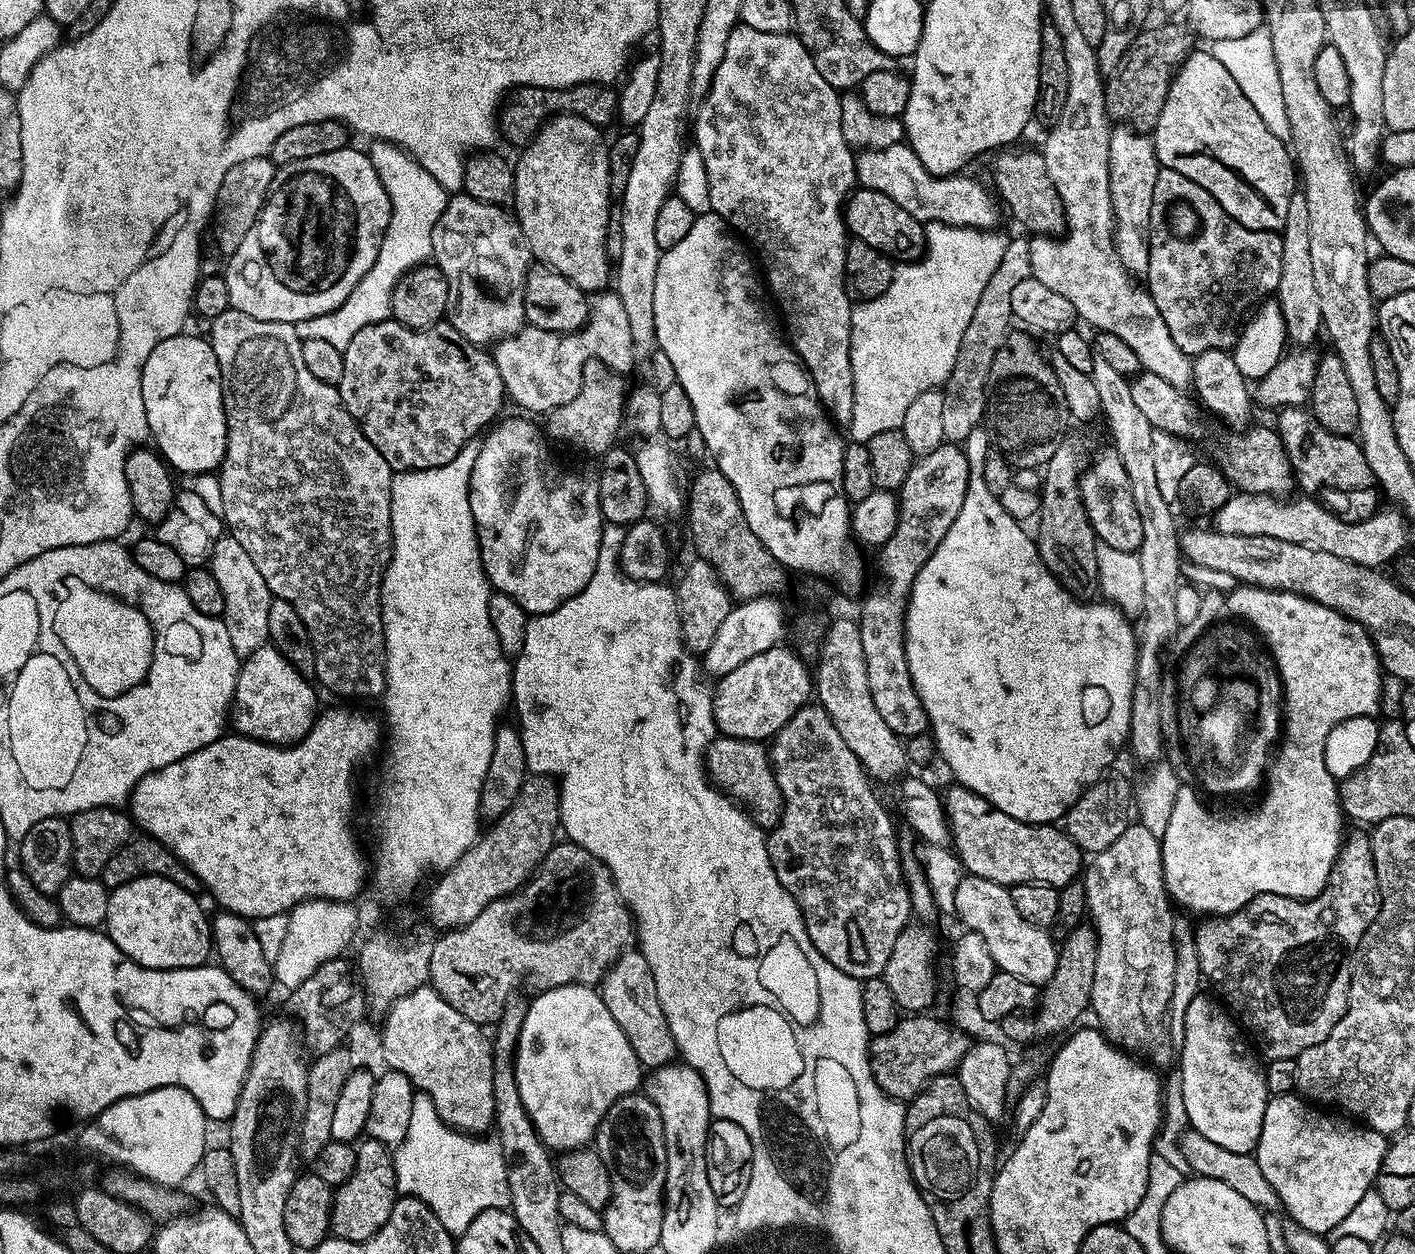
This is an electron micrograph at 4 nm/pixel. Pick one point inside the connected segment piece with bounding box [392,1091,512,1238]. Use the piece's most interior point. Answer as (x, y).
(457, 1174)

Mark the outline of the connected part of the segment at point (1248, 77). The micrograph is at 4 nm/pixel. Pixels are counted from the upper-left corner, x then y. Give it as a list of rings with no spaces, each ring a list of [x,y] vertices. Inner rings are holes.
[[[1267,26],[1250,30],[1250,34],[1243,38],[1217,40],[1211,45],[1210,51],[1230,72],[1230,78],[1234,78],[1238,90],[1258,112],[1258,118],[1266,124],[1266,130],[1270,130],[1274,138],[1287,141],[1290,137],[1290,118],[1286,118],[1286,102],[1282,102],[1282,85],[1278,83],[1278,66],[1274,66],[1274,46],[1270,46],[1270,30]]]

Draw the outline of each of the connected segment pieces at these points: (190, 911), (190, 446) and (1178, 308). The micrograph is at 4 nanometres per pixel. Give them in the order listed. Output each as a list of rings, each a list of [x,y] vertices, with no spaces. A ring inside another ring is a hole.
[[[139,876],[109,891],[103,927],[114,946],[122,950],[122,954],[126,954],[144,968],[199,968],[209,963],[214,952],[214,941],[209,913],[206,914],[200,909],[196,899],[193,893],[166,878]]]
[[[181,334],[158,342],[142,366],[142,406],[146,406],[148,435],[169,468],[177,473],[215,473],[224,462],[228,442],[228,422],[224,413],[224,387],[214,358],[211,339],[200,334]]]
[[[1161,168],[1154,182],[1154,202],[1150,210],[1148,227],[1146,291],[1152,297],[1154,306],[1158,306],[1158,314],[1162,316],[1162,322],[1166,324],[1170,338],[1174,338],[1174,346],[1178,346],[1178,350],[1182,350],[1190,358],[1208,350],[1225,351],[1235,348],[1242,321],[1253,309],[1263,305],[1264,301],[1275,293],[1282,278],[1280,232],[1250,230],[1234,222],[1234,218],[1230,218],[1221,208],[1215,206],[1198,211],[1200,227],[1197,228],[1196,235],[1191,238],[1175,236],[1168,229],[1168,209],[1172,207],[1174,198],[1192,198],[1188,196],[1200,198],[1204,195],[1202,186],[1198,186],[1198,182],[1190,182],[1190,178],[1178,174],[1178,170]]]

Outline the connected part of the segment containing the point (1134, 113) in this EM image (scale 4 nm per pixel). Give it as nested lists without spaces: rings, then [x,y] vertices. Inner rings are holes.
[[[1183,23],[1180,24],[1160,24],[1157,28],[1148,26],[1137,32],[1118,66],[1107,73],[1104,81],[1104,105],[1109,121],[1145,134],[1155,128],[1176,71],[1194,50],[1193,33]]]

